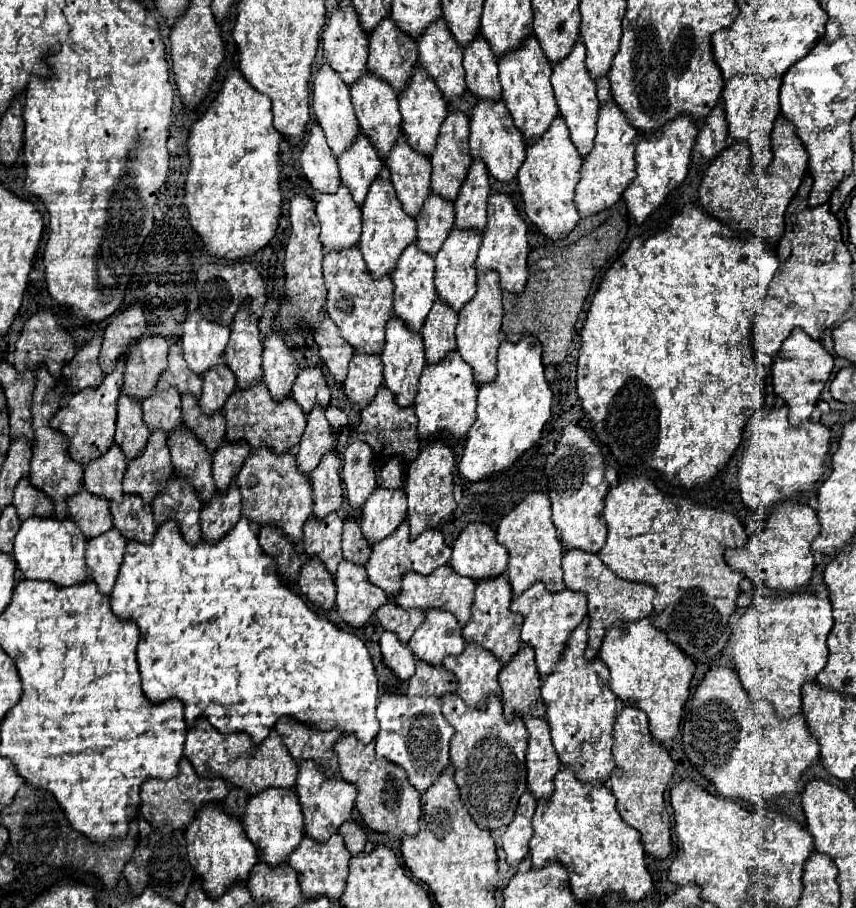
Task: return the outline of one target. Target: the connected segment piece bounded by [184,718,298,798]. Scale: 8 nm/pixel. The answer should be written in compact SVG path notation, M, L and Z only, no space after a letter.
M200 718L196 726L190 728L186 734L184 756L192 762L192 768L196 770L198 776L204 776L204 778L208 778L210 774L220 776L230 786L244 790L248 798L260 794L266 788L292 790L296 784L298 764L292 758L288 758L282 738L274 730L262 742L262 746L254 748L252 740L246 734L220 734L206 718Z

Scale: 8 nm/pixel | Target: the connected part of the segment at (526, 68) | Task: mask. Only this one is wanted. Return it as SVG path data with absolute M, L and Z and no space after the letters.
M534 36L526 38L518 50L510 52L498 62L498 68L500 68L502 100L508 112L512 114L514 126L522 132L526 142L538 140L550 128L550 122L558 116L558 108L556 108L552 84L550 84L552 66L548 64L538 40Z

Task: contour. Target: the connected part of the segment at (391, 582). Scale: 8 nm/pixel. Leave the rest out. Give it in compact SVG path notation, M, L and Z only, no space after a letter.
M404 522L392 536L388 536L380 544L372 546L372 556L366 564L366 572L368 572L368 580L372 584L382 588L388 598L394 598L402 588L402 576L406 572L412 570L412 572L426 576L432 570L436 570L438 566L444 566L448 562L448 558L450 558L450 548L446 546L440 530L426 530L416 540L410 540L408 522Z

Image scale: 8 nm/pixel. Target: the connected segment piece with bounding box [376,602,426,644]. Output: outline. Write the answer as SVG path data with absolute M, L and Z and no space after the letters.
M388 602L384 604L378 612L376 612L376 618L380 622L380 626L384 630L390 630L394 632L400 642L408 644L408 640L412 638L412 634L416 632L416 628L424 622L424 612L416 612L416 610L404 610L404 608L398 608L398 604L394 602Z

